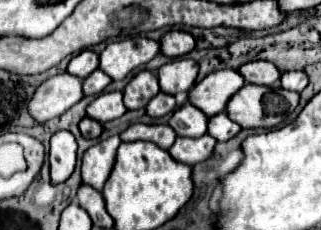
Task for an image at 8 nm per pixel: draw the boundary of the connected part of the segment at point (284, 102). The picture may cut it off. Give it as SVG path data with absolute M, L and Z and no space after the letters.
M244 84L226 106L228 116L242 128L274 128L296 110L298 92L288 92L280 84Z

